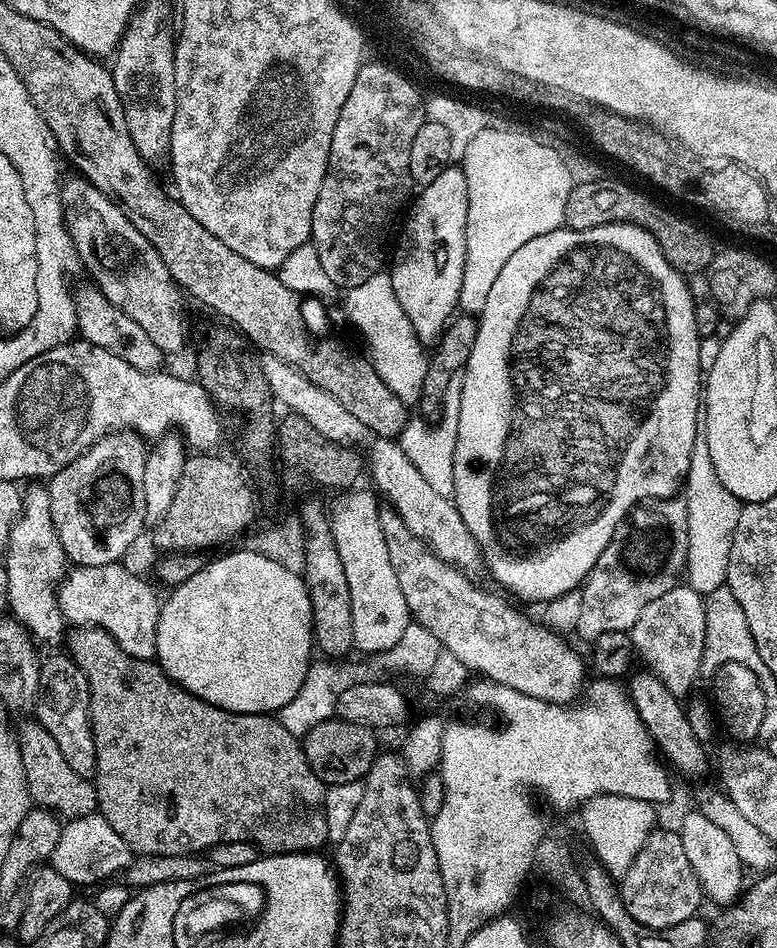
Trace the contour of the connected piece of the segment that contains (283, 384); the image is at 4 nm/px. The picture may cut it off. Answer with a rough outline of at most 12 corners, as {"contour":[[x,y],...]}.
{"contour":[[277,356],[259,362],[275,403],[317,437],[345,446],[368,428]]}

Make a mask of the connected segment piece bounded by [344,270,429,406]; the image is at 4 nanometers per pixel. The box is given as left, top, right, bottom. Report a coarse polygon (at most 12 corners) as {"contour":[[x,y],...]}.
{"contour":[[384,270],[347,289],[344,312],[404,404],[429,353]]}

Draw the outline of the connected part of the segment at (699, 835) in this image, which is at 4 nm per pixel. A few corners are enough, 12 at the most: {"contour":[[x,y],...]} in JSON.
{"contour":[[689,810],[678,833],[703,895],[736,903],[746,869],[734,842]]}

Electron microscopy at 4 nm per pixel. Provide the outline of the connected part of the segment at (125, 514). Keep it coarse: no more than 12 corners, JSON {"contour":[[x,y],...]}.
{"contour":[[110,432],[47,481],[76,566],[115,564],[146,527],[149,449]]}

